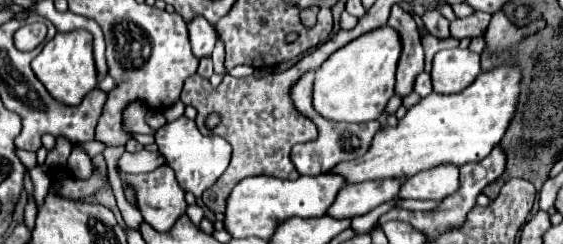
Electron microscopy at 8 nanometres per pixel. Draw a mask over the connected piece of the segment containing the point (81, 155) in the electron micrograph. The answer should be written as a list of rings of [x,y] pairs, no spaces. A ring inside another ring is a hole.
[[[75,143],[73,145],[73,151],[71,151],[71,159],[67,163],[69,171],[73,171],[75,175],[81,175],[81,177],[87,177],[91,175],[91,157],[87,155],[87,151],[81,147],[81,143]]]

